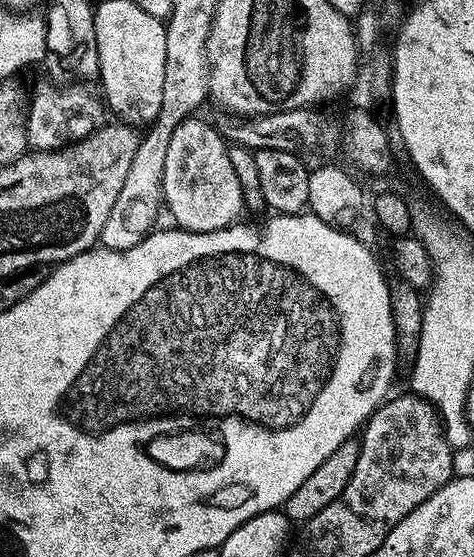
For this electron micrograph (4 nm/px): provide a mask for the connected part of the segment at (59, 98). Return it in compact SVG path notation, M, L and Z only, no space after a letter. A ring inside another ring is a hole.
M55 83L37 84L35 92L29 95L29 110L26 112L28 144L37 151L58 151L60 148L89 137L97 127L104 126L105 123L104 100L96 92L95 95L89 88L82 87L79 83L67 83L64 87L58 87Z

